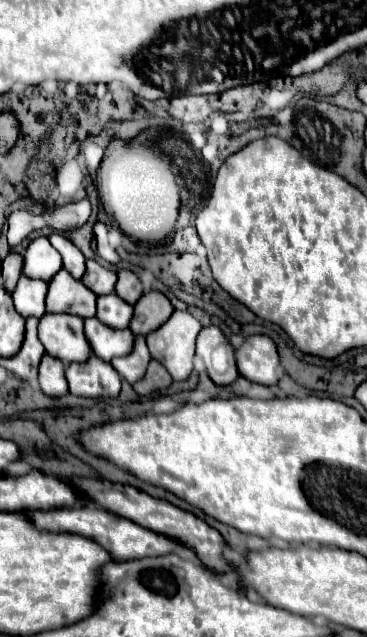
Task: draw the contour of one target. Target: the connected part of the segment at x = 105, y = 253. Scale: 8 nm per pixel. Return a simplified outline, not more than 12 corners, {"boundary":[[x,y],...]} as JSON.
{"boundary":[[94,224],[92,250],[106,262],[116,264],[118,254],[108,244],[108,228]]}

